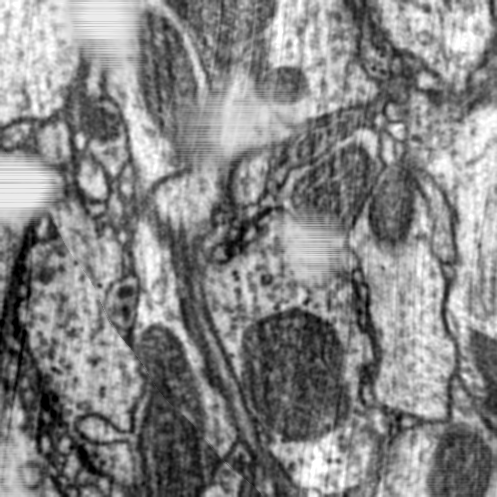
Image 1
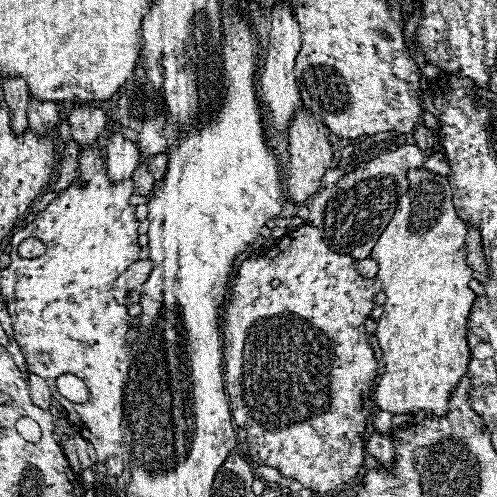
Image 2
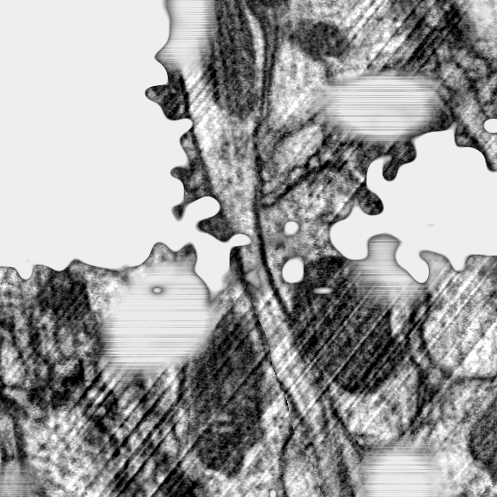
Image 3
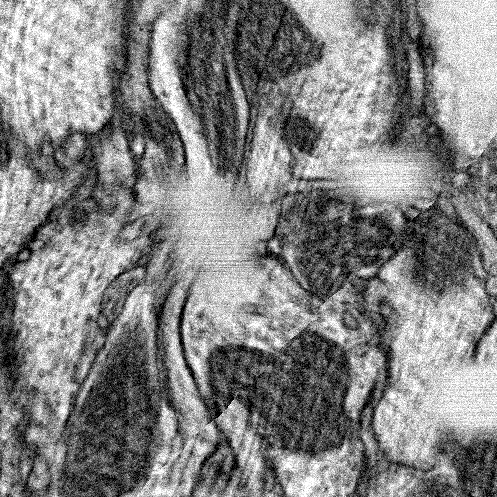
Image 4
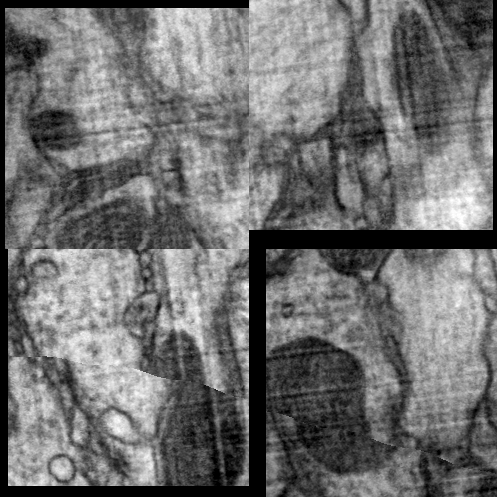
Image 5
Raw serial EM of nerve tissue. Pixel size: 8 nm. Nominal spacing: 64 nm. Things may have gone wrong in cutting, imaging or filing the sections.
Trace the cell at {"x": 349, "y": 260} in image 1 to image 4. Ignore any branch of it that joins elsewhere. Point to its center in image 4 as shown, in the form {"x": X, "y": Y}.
{"x": 375, "y": 295}

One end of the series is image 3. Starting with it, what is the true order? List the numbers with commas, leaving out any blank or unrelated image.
3, 4, 1, 5, 2

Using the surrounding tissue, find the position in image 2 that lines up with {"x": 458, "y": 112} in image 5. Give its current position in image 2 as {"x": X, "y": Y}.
{"x": 241, "y": 98}

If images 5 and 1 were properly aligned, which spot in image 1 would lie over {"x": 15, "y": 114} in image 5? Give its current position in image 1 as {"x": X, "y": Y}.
{"x": 250, "y": 79}

